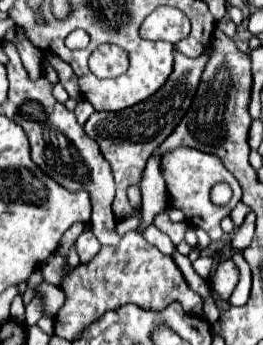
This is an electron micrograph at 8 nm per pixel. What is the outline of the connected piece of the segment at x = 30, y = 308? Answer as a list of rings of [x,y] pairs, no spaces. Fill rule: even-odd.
[[[35,296],[31,303],[25,308],[25,321],[28,326],[35,325],[43,317],[42,297]]]

